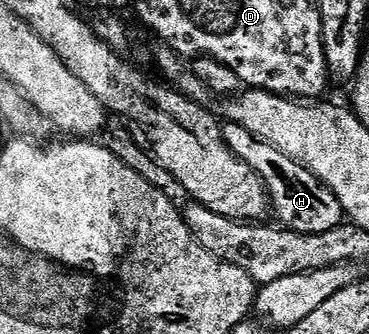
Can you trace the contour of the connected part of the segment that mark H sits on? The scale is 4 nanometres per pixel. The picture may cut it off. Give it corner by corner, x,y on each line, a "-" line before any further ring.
230,121
223,123
224,139
228,146
238,155
258,176
262,176
264,187
268,190
271,209
280,217
279,225
289,230
297,230
299,234
317,234
318,232
330,232
330,228
341,225
346,215
342,204
338,204
338,196
330,192
328,186
324,186
301,162
286,156
278,148
274,148
263,138
246,132
238,124

